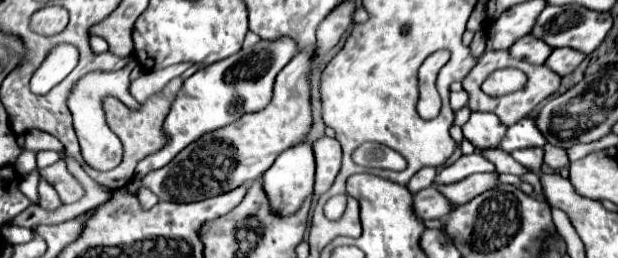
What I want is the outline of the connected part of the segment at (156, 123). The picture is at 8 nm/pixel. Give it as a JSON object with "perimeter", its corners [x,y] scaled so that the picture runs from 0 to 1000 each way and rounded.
{"perimeter":[[[285,298],[278,306],[262,360],[252,360],[246,368],[230,415],[227,430],[210,430],[204,407],[197,407],[191,384],[172,384],[172,461],[175,461],[175,484],[178,500],[194,531],[194,547],[201,554],[201,624],[197,624],[197,655],[181,655],[178,671],[152,671],[152,655],[139,655],[139,671],[162,717],[172,717],[178,740],[184,733],[194,733],[197,717],[204,717],[214,686],[217,686],[217,655],[220,655],[220,632],[249,593],[249,578],[256,578],[256,562],[262,562],[262,469],[285,376],[285,360],[291,353],[294,337],[294,298]]]}

